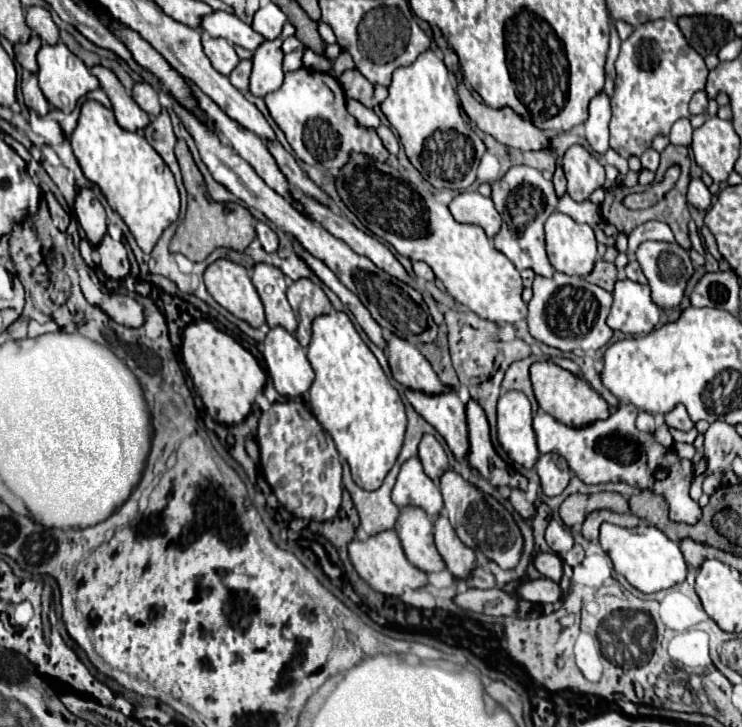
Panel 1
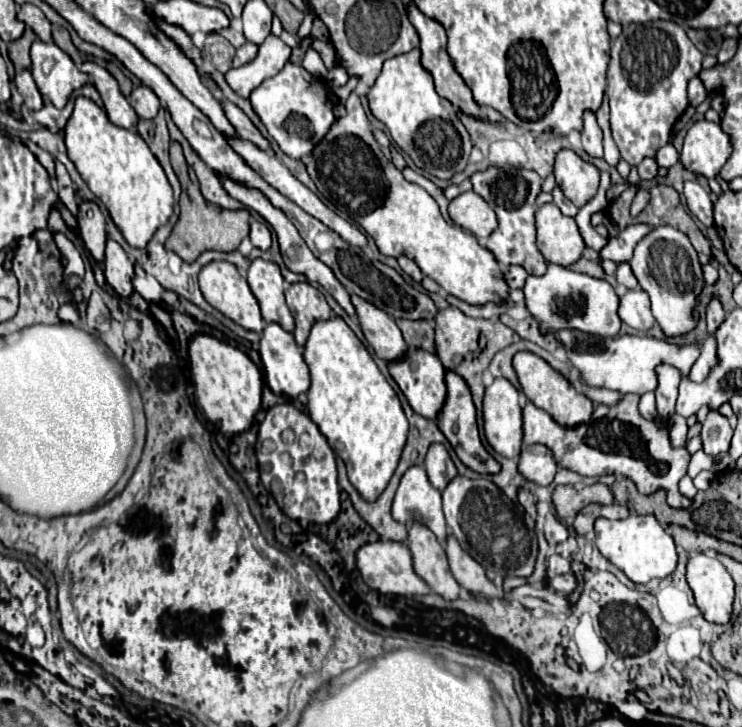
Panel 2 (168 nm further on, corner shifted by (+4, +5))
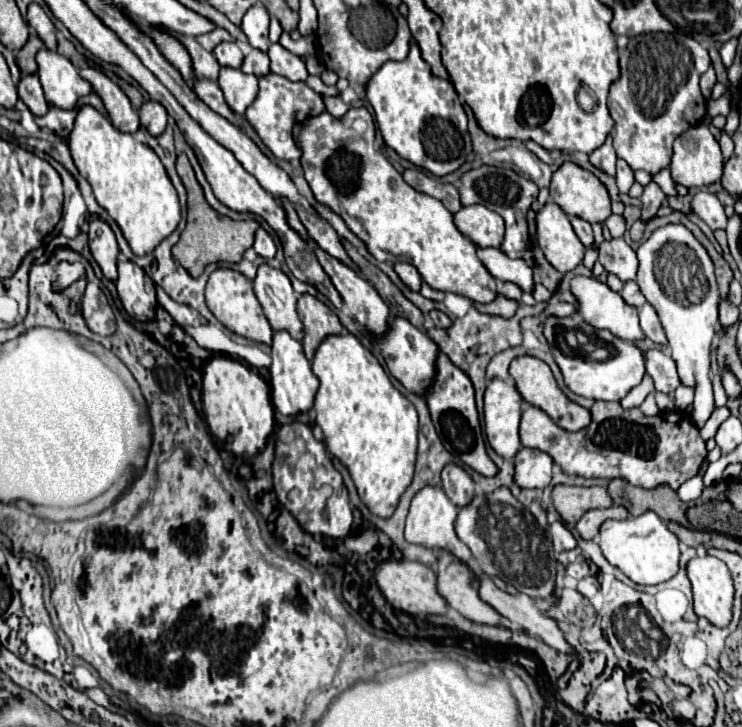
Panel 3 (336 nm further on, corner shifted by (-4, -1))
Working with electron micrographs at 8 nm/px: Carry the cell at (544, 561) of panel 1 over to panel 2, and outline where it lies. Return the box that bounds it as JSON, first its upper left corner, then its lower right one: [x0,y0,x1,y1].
[547,554,570,576]

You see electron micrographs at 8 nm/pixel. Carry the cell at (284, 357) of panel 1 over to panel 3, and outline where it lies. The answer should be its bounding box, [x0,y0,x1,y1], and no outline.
[270,332,318,416]

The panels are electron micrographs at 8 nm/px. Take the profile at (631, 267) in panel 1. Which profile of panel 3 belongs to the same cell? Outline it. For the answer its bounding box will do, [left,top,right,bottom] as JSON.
[620,282,646,308]

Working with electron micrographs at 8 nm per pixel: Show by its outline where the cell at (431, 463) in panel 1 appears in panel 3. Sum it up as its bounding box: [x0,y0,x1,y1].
[442,464,474,508]

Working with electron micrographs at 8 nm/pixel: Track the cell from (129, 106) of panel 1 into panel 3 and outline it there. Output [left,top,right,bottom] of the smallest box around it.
[80,68,140,134]

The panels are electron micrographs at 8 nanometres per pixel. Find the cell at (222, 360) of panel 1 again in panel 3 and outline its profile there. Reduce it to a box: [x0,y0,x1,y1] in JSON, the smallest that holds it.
[202,356,274,456]

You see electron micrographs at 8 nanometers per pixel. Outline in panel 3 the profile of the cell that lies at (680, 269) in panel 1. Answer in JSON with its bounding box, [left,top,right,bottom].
[636,224,720,428]

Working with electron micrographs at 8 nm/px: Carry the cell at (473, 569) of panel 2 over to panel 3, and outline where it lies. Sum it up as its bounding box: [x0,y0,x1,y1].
[480,574,576,654]

